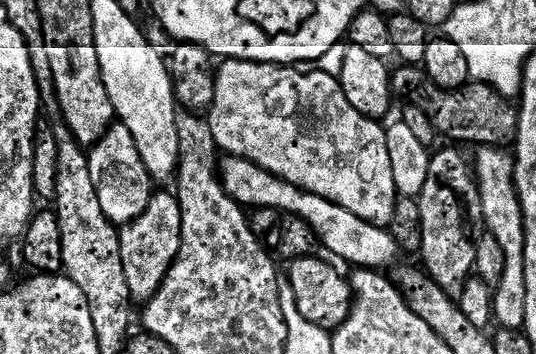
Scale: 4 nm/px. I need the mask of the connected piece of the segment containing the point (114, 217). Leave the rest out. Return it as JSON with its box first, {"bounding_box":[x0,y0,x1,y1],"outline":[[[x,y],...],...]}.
{"bounding_box":[87,124,154,228],"outline":[[[113,124],[104,133],[100,142],[87,151],[90,164],[90,180],[94,180],[94,192],[98,194],[98,204],[112,225],[123,228],[133,222],[146,210],[154,193],[154,183],[138,156],[138,148],[130,130],[125,126]]]}

